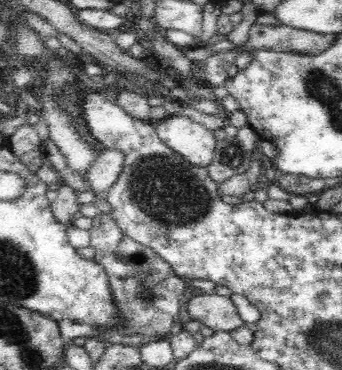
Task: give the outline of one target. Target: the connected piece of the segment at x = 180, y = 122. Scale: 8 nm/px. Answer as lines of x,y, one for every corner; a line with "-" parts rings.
169,116
154,123
161,141
181,159
205,168
213,161
217,143
213,131
189,117

